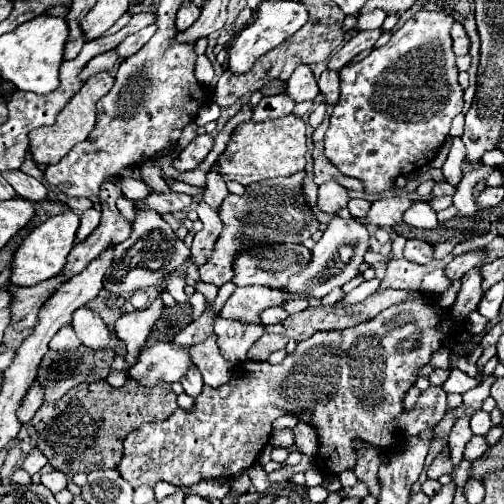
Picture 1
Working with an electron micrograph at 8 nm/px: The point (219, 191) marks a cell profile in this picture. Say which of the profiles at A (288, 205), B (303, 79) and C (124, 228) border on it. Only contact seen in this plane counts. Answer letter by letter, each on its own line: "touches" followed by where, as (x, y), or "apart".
A: touches (223, 200)
B: apart
C: apart

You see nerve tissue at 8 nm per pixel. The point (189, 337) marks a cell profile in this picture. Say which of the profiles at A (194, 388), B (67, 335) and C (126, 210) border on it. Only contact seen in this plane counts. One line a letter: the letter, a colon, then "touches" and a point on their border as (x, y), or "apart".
A: apart
B: apart
C: apart

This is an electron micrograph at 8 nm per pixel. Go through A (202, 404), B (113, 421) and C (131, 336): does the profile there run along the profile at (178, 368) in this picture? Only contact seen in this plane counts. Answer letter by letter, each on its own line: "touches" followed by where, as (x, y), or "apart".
A: apart
B: touches (147, 385)
C: touches (135, 360)

